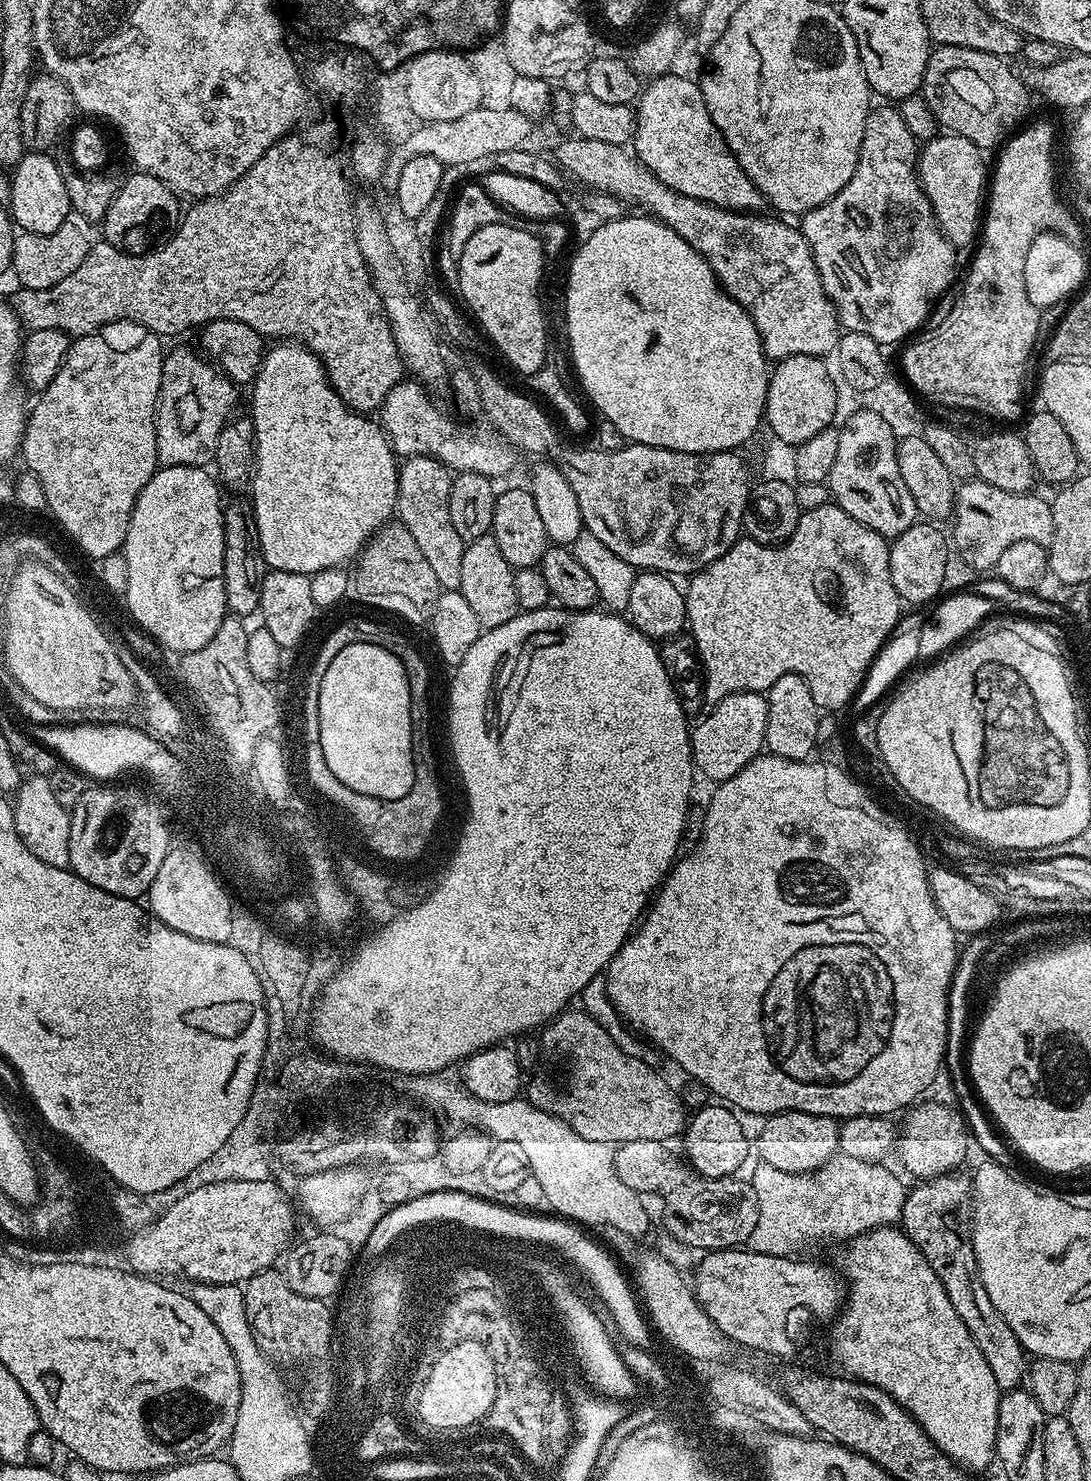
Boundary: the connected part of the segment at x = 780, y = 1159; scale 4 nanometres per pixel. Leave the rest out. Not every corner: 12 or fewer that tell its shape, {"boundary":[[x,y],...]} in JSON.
{"boundary":[[771,1114],[754,1150],[787,1173],[815,1172],[839,1151],[835,1117]]}

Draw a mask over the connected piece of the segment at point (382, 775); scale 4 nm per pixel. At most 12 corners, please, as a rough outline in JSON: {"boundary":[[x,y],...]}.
{"boundary":[[395,651],[339,652],[322,747],[350,789],[414,786],[410,686]]}

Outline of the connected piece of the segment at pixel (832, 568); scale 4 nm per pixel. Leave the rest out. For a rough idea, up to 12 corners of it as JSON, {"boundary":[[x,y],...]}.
{"boundary":[[834,502],[687,581],[709,705],[847,709],[902,601]]}

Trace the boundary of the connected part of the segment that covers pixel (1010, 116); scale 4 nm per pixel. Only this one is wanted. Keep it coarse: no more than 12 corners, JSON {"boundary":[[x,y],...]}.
{"boundary":[[929,51],[941,129],[996,150],[1025,123],[1005,57]]}

